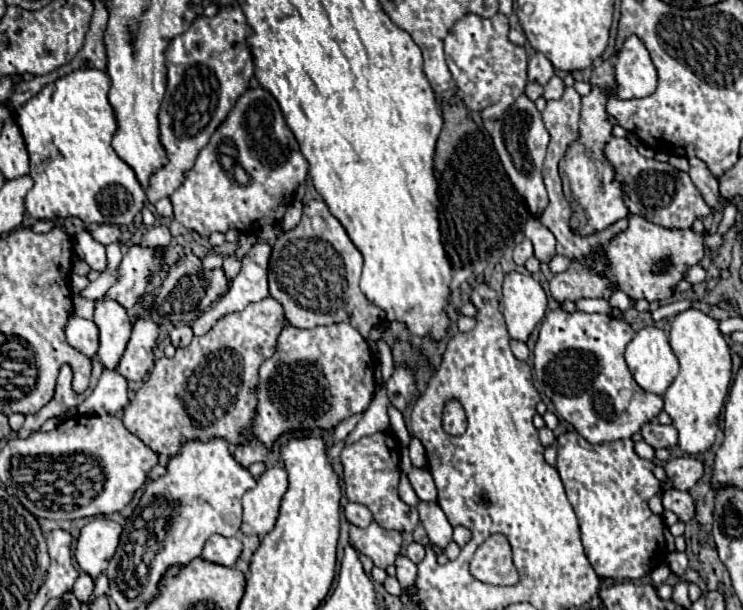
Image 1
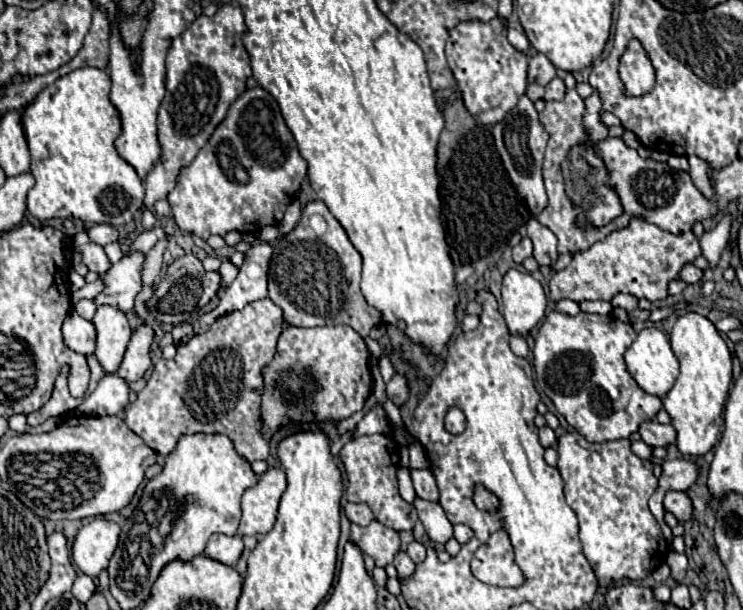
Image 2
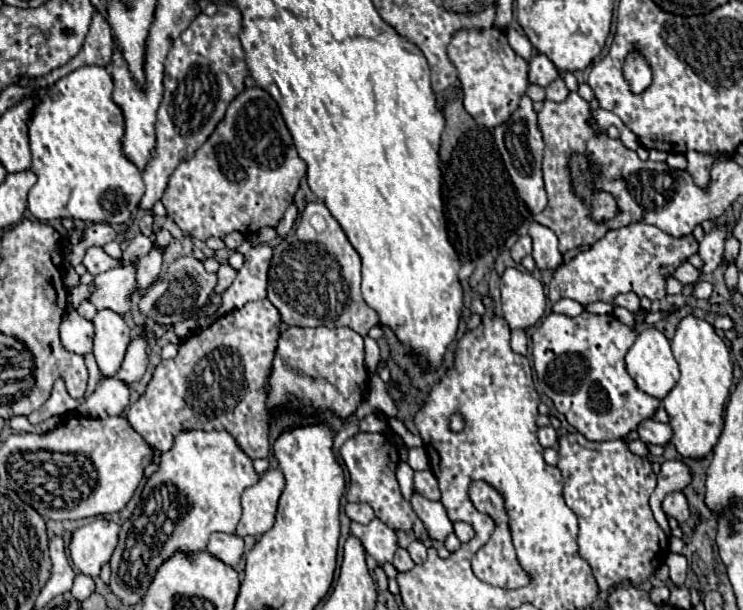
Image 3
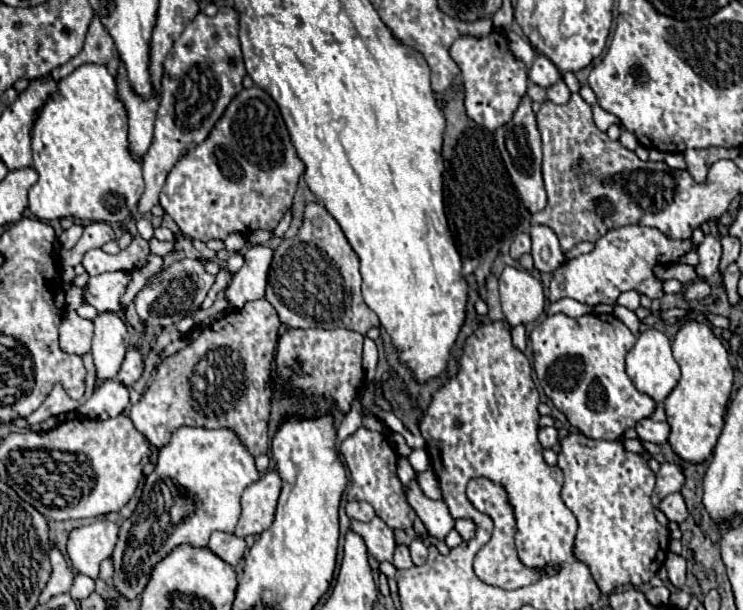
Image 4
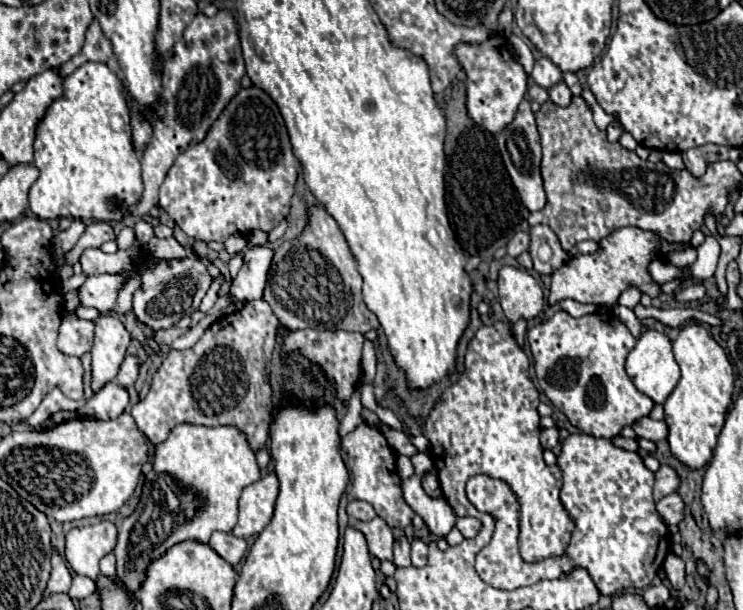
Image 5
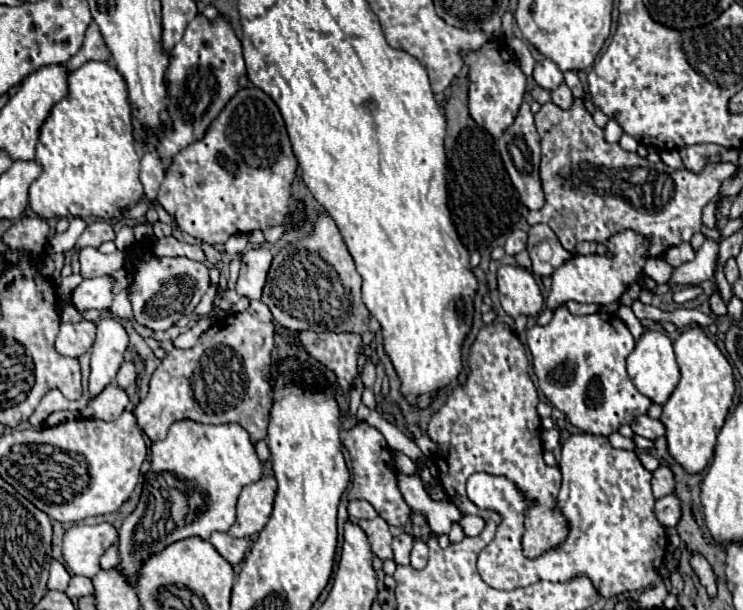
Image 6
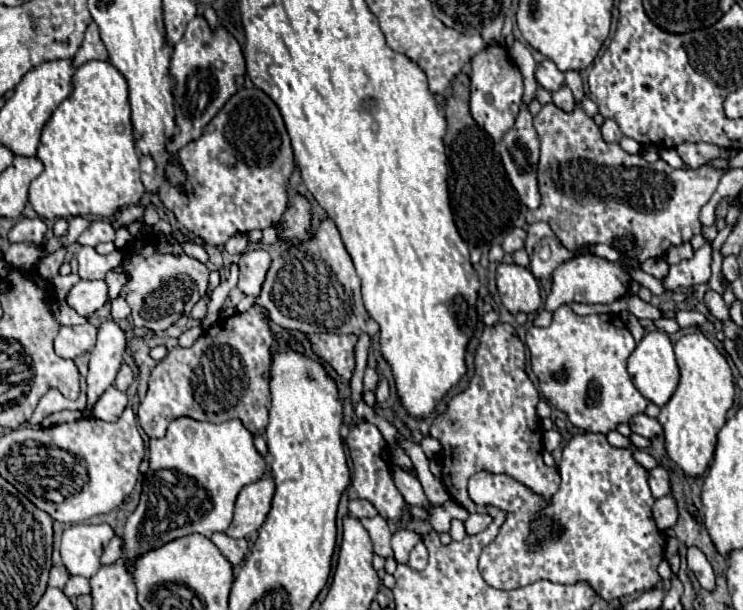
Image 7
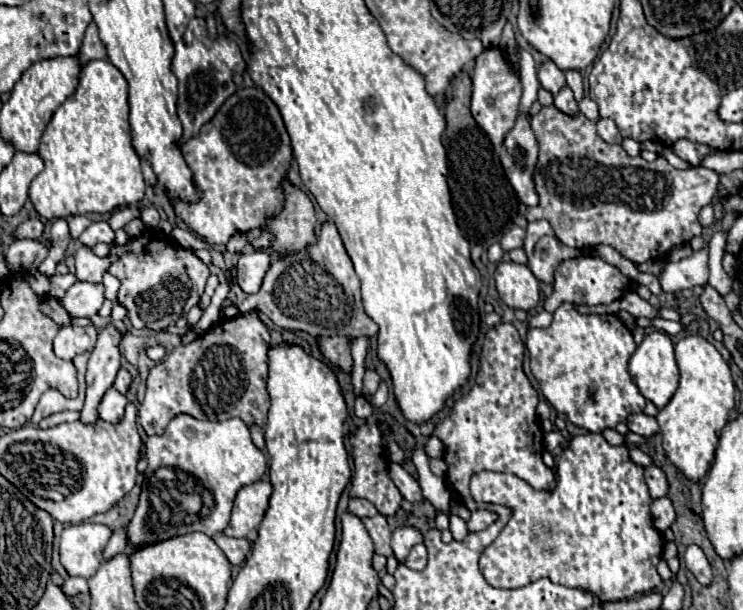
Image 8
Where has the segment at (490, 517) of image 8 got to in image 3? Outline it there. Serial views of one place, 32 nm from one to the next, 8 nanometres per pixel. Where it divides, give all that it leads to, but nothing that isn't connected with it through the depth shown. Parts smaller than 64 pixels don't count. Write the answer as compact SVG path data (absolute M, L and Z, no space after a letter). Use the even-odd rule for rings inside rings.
M456 522L456 524L454 524L454 532L456 532L456 536L458 536L460 542L468 542L468 540L474 536L472 526L468 526L466 522Z

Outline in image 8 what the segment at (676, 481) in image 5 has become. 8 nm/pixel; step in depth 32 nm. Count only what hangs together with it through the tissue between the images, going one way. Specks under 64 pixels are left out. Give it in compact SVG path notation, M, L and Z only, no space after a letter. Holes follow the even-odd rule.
M650 466L650 468L644 468L646 472L646 484L650 488L650 496L652 498L662 498L668 494L668 480L666 480L666 474L662 468L658 466Z

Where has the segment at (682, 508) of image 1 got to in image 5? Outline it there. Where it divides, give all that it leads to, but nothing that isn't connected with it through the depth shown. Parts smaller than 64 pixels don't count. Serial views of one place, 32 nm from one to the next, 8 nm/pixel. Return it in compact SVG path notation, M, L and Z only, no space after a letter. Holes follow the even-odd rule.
M668 494L656 504L658 514L664 518L666 524L680 524L684 520L684 502L680 494Z

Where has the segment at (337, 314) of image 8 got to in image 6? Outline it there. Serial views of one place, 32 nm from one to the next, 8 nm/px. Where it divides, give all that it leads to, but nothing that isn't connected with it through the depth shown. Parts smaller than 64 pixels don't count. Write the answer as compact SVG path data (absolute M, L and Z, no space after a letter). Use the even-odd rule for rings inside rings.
M318 212L312 232L306 238L282 246L274 256L262 302L270 308L276 322L288 330L378 332L380 324L364 306L360 286L362 278L336 222L326 212Z

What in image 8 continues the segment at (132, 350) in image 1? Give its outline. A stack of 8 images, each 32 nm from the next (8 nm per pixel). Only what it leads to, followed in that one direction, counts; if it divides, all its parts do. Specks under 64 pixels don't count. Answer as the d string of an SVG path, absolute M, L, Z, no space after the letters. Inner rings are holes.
M120 368L120 370L118 370L118 376L116 376L116 380L114 380L114 388L116 388L118 392L126 394L126 390L128 390L130 382L132 382L132 376L130 376L130 372L128 372L126 368Z

